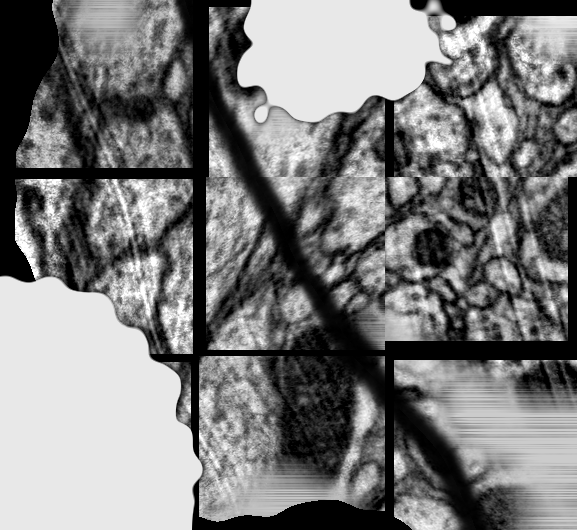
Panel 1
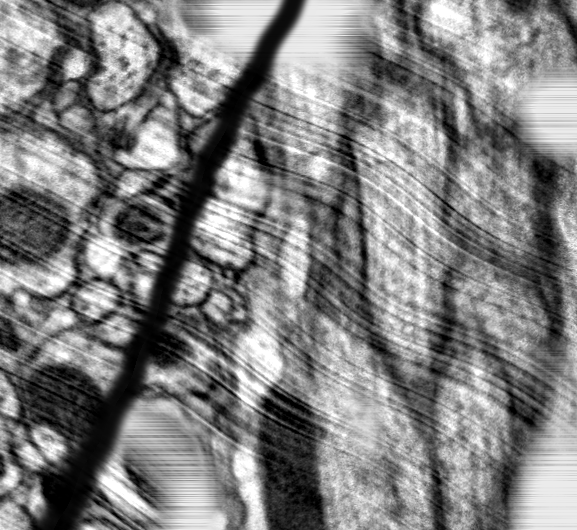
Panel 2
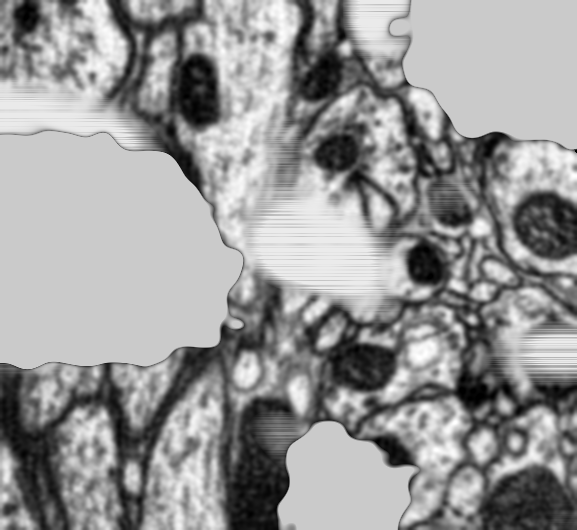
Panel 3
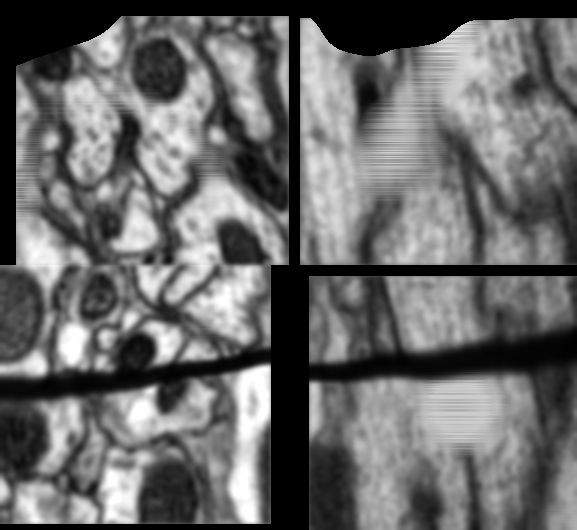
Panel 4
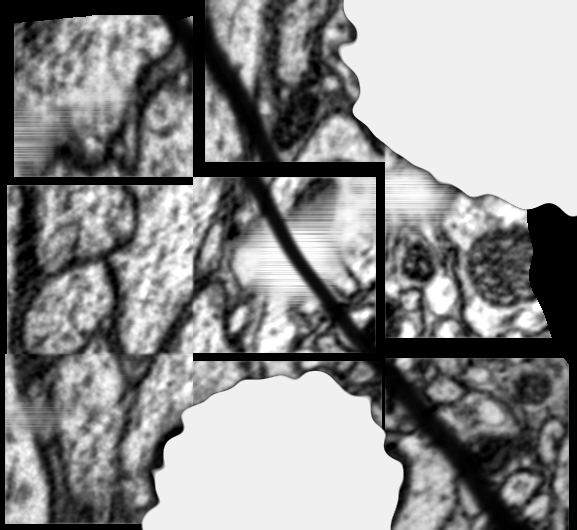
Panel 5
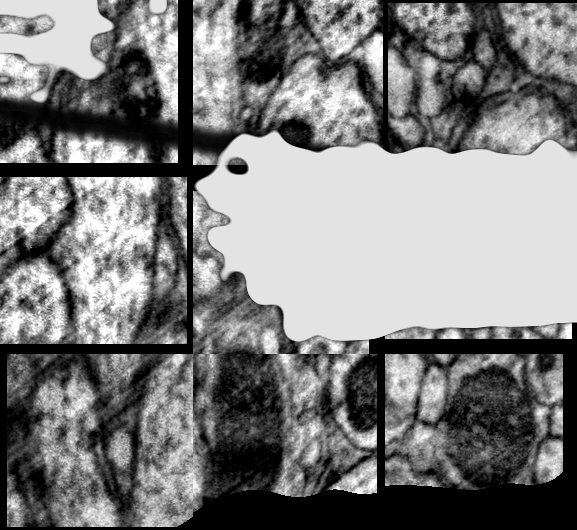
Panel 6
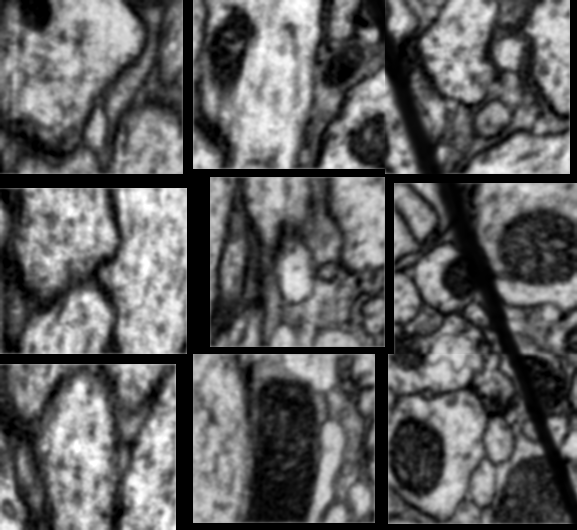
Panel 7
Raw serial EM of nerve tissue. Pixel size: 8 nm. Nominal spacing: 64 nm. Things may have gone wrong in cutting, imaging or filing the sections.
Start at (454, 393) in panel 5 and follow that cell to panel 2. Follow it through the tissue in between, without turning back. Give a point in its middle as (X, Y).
(117, 333)

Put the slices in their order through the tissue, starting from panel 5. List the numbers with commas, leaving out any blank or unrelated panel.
5, 4, 2, 7, 1, 3, 6

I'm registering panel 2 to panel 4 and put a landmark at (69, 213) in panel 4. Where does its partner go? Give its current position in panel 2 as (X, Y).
(80, 129)

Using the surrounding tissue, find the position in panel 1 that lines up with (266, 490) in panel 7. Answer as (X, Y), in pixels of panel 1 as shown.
(301, 438)

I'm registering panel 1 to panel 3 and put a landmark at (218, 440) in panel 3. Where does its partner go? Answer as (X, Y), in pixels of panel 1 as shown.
(257, 385)

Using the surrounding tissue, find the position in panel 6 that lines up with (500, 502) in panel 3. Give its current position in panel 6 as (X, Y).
(461, 403)

